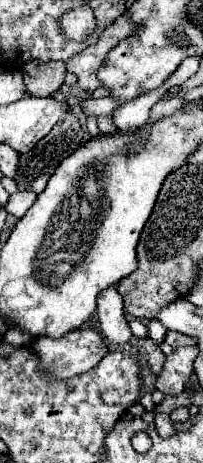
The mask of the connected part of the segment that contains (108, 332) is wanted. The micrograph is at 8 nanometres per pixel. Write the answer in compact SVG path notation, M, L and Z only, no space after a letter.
M110 286L98 294L96 312L100 318L100 330L102 330L104 338L110 340L110 344L114 344L114 346L122 346L132 338L132 332L124 318L122 306L124 306L124 300L114 286Z

